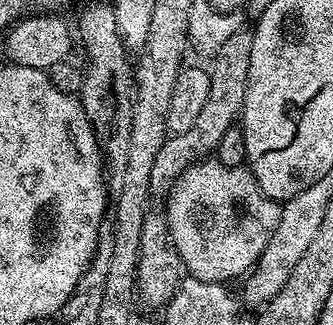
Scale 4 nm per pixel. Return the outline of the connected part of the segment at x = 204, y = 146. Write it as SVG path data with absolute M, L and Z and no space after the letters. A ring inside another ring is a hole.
M242 29L228 37L218 47L209 65L210 87L203 110L189 130L168 136L157 153L150 172L150 207L145 223L142 224L141 247L139 248L138 279L136 294L140 304L151 309L164 308L179 289L183 279L182 261L171 240L166 210L163 208L166 197L175 186L175 181L196 161L214 154L221 138L234 128L244 107L245 91L248 85L248 69L252 50L252 32Z

